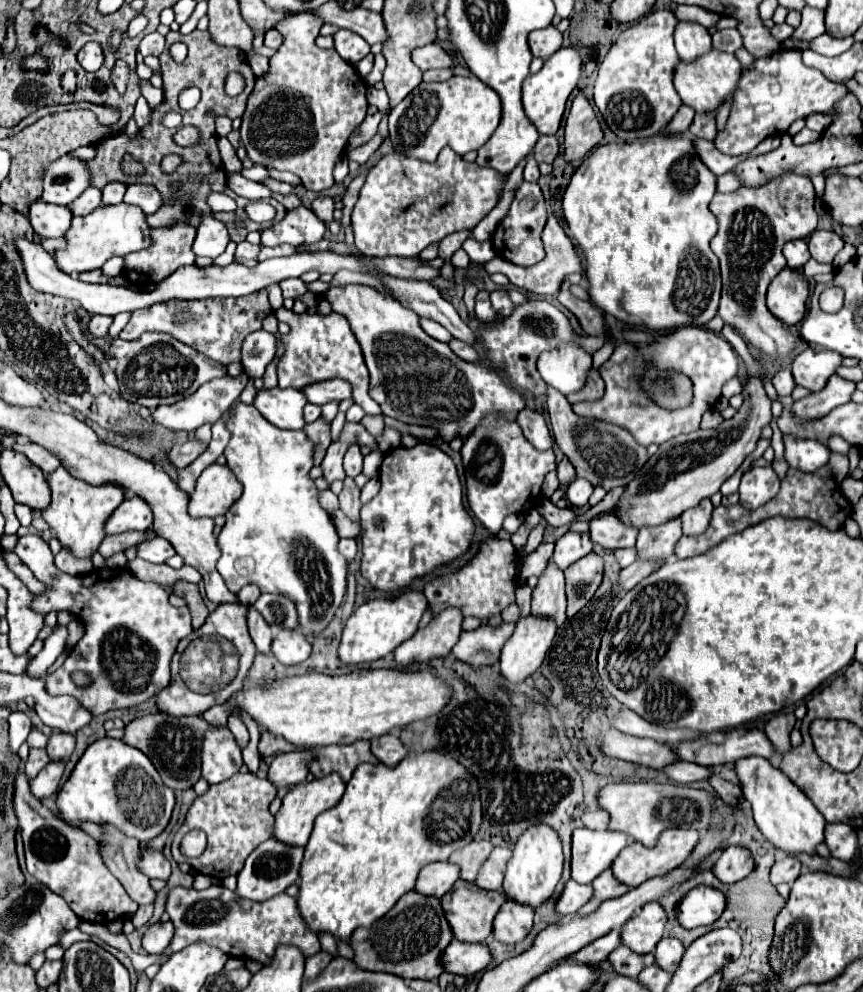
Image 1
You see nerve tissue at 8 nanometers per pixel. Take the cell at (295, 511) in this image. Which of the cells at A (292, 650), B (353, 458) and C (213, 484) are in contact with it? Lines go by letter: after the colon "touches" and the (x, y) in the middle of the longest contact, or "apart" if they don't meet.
A: touches (303, 632)
B: apart
C: touches (239, 482)

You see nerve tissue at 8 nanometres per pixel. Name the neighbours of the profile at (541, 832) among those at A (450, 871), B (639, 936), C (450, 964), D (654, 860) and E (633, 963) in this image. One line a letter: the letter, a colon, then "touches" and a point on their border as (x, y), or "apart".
A: apart
B: apart
C: apart
D: apart
E: apart

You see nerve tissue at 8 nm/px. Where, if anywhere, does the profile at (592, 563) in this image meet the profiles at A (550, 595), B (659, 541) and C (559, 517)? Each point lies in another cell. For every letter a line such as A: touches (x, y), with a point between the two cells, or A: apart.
A: touches (565, 593)
B: apart
C: apart

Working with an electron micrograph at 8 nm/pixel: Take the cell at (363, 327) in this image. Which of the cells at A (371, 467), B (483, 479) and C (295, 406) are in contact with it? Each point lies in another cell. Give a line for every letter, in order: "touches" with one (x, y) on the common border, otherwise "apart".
A: apart
B: touches (484, 416)
C: apart

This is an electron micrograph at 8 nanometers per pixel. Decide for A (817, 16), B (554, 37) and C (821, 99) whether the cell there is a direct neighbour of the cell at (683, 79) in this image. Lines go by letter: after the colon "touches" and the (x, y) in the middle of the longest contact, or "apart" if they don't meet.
A: apart
B: apart
C: touches (737, 83)

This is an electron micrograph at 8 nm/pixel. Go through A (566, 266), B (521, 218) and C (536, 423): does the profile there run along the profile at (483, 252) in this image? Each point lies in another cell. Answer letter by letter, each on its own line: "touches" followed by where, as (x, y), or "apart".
A: touches (489, 260)
B: touches (493, 247)
C: apart

